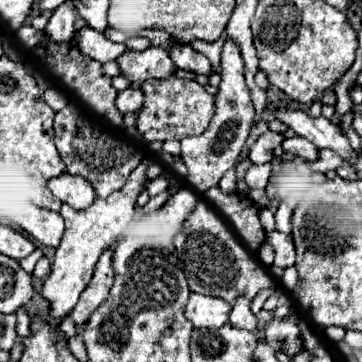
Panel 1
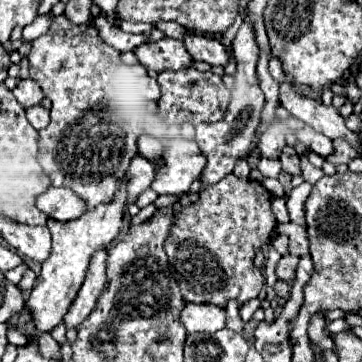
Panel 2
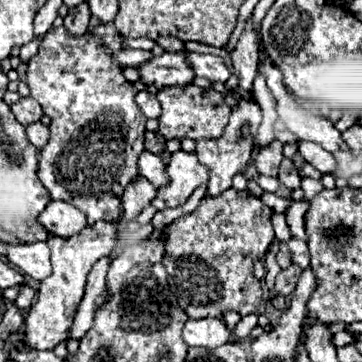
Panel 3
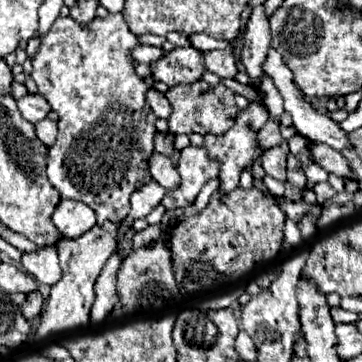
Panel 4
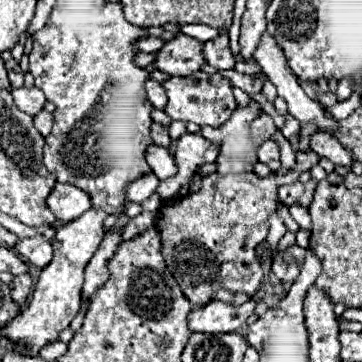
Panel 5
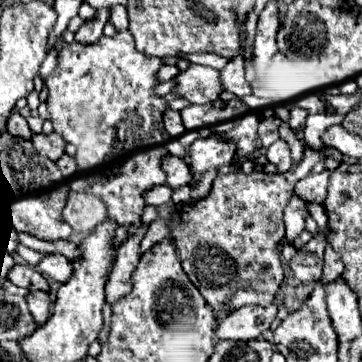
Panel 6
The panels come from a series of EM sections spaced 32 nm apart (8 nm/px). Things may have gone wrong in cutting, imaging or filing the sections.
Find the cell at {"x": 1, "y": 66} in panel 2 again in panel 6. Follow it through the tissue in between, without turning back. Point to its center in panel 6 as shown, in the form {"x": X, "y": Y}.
{"x": 18, "y": 126}

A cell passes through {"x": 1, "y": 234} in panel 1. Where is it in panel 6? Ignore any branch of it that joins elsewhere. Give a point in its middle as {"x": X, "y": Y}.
{"x": 22, "y": 276}

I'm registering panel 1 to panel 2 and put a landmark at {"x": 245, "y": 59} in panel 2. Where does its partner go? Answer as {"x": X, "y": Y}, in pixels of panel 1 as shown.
{"x": 232, "y": 70}

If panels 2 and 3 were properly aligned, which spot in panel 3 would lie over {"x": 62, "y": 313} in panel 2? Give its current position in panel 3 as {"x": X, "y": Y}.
{"x": 62, "y": 329}

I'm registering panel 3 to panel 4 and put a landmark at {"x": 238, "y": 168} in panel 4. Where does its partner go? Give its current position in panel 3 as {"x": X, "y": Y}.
{"x": 231, "y": 171}

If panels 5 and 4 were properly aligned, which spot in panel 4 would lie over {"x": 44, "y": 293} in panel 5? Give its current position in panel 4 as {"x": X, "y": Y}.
{"x": 54, "y": 314}

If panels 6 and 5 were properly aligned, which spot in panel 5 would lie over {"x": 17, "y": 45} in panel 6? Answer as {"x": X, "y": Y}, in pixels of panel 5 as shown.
{"x": 5, "y": 1}

